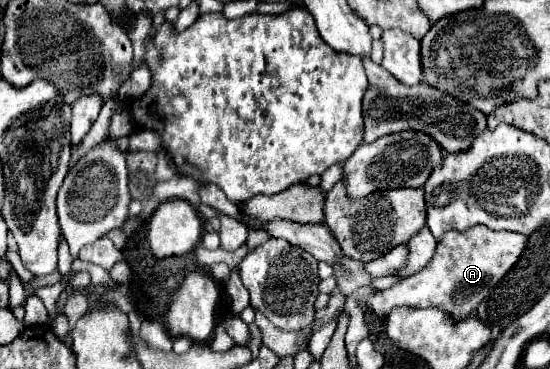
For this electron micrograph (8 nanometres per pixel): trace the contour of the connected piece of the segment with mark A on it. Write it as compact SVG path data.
M475 225L467 231L445 233L437 243L433 259L419 273L405 277L401 283L385 289L369 299L363 305L369 305L379 317L389 313L395 305L407 307L443 307L457 319L469 317L477 305L487 297L487 293L499 283L499 279L513 267L519 259L527 237L511 231L493 231L485 225Z

